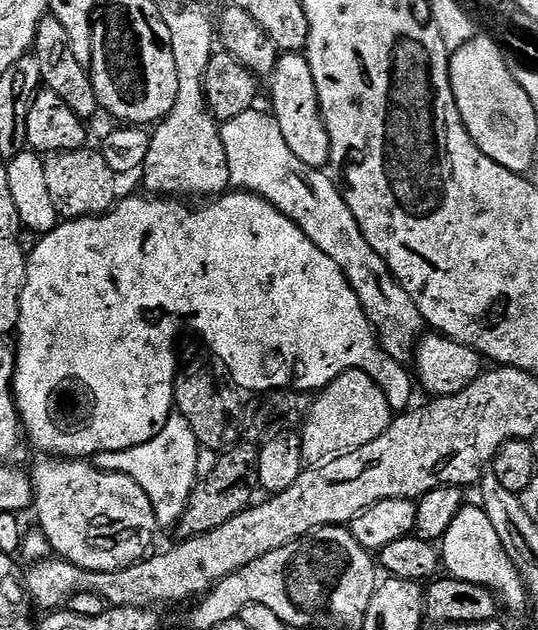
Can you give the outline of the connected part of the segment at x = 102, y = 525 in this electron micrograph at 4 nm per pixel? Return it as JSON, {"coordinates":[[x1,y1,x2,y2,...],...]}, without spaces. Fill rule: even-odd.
{"coordinates":[[41,459,31,469,33,505,37,509,37,521,50,550,60,560,70,561,87,571,119,571,142,560,150,552,153,532,159,529,153,505,145,498,145,492,130,477,122,473,104,473,85,459]]}

